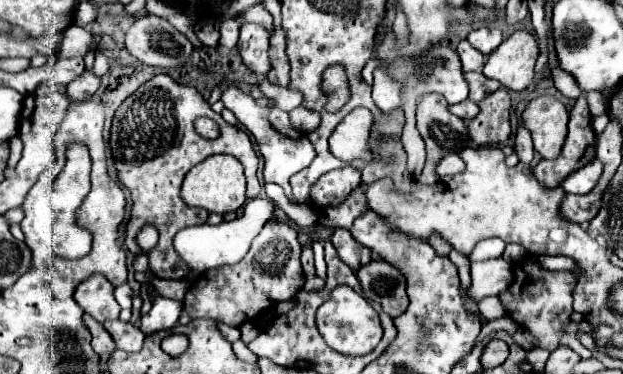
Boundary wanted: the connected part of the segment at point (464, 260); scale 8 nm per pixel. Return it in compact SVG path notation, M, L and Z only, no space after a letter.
M454 249L450 252L449 258L458 268L462 295L463 295L464 299L469 301L469 299L467 297L467 289L471 283L470 261L469 261L468 257L466 257L465 255L461 254L460 252L458 252Z

